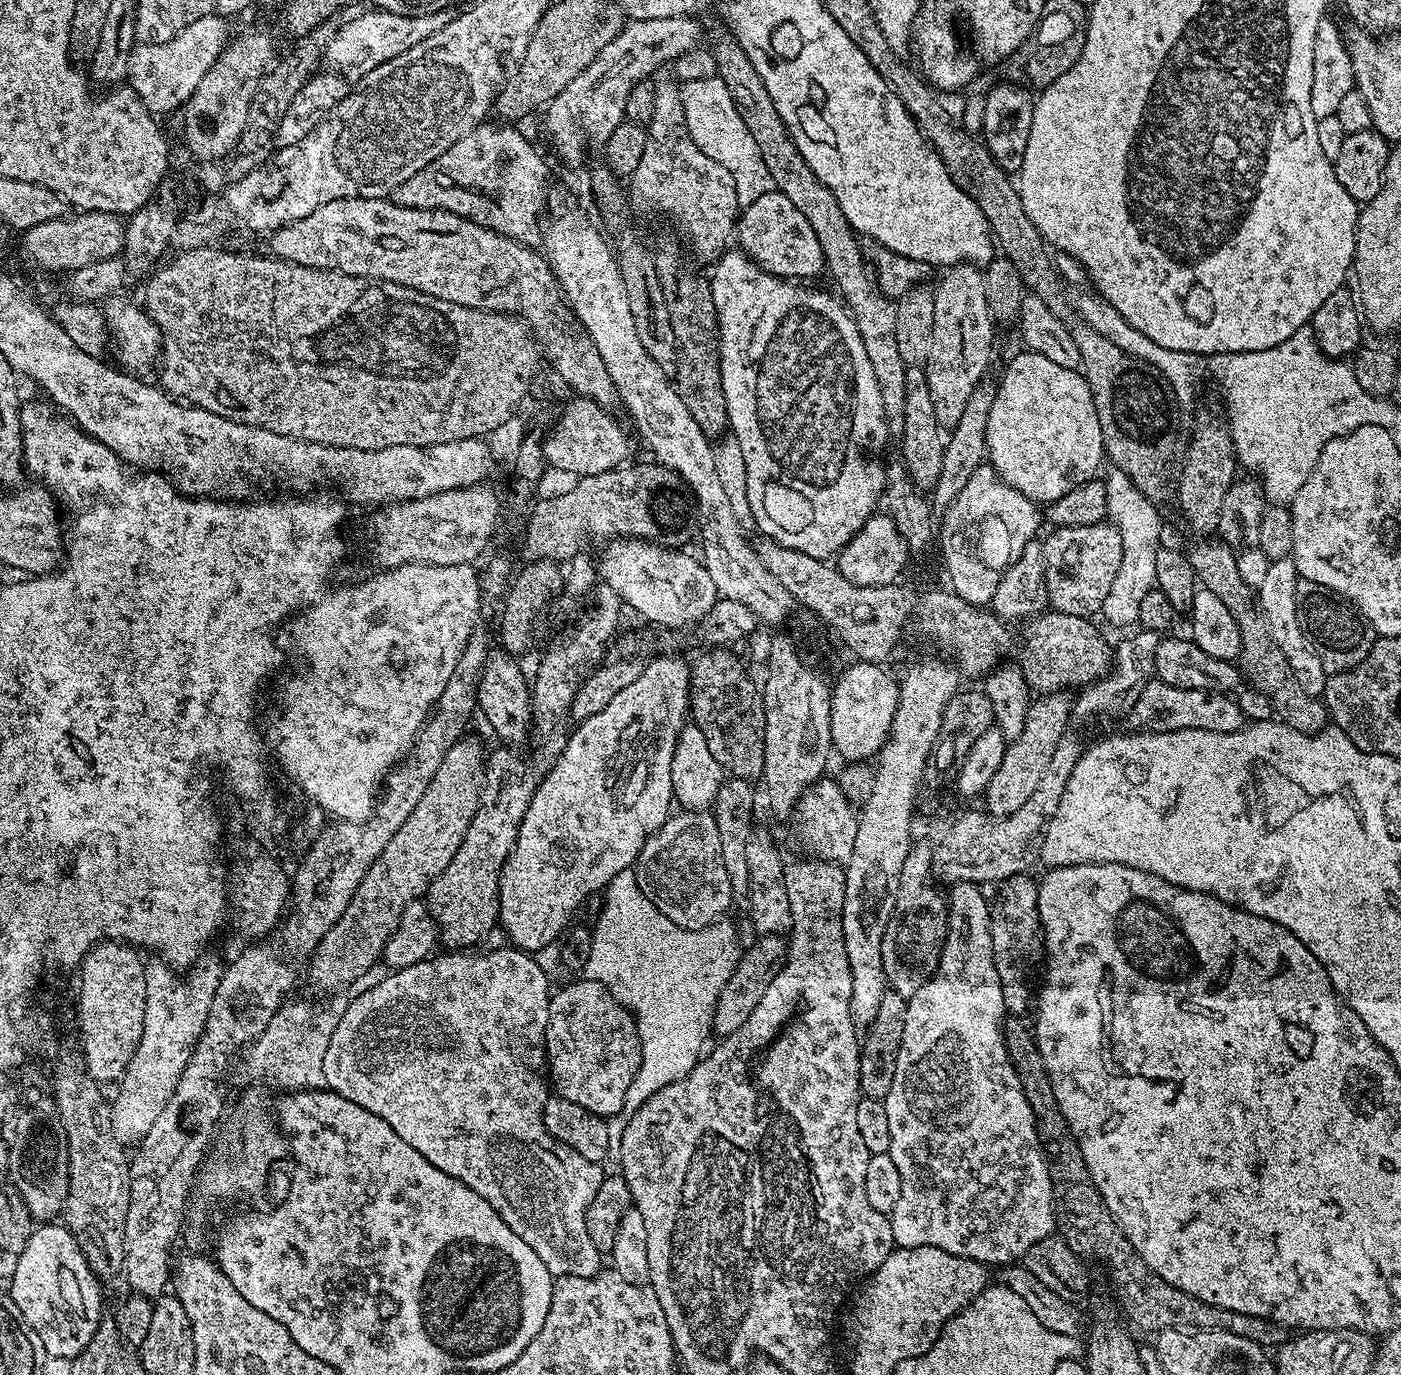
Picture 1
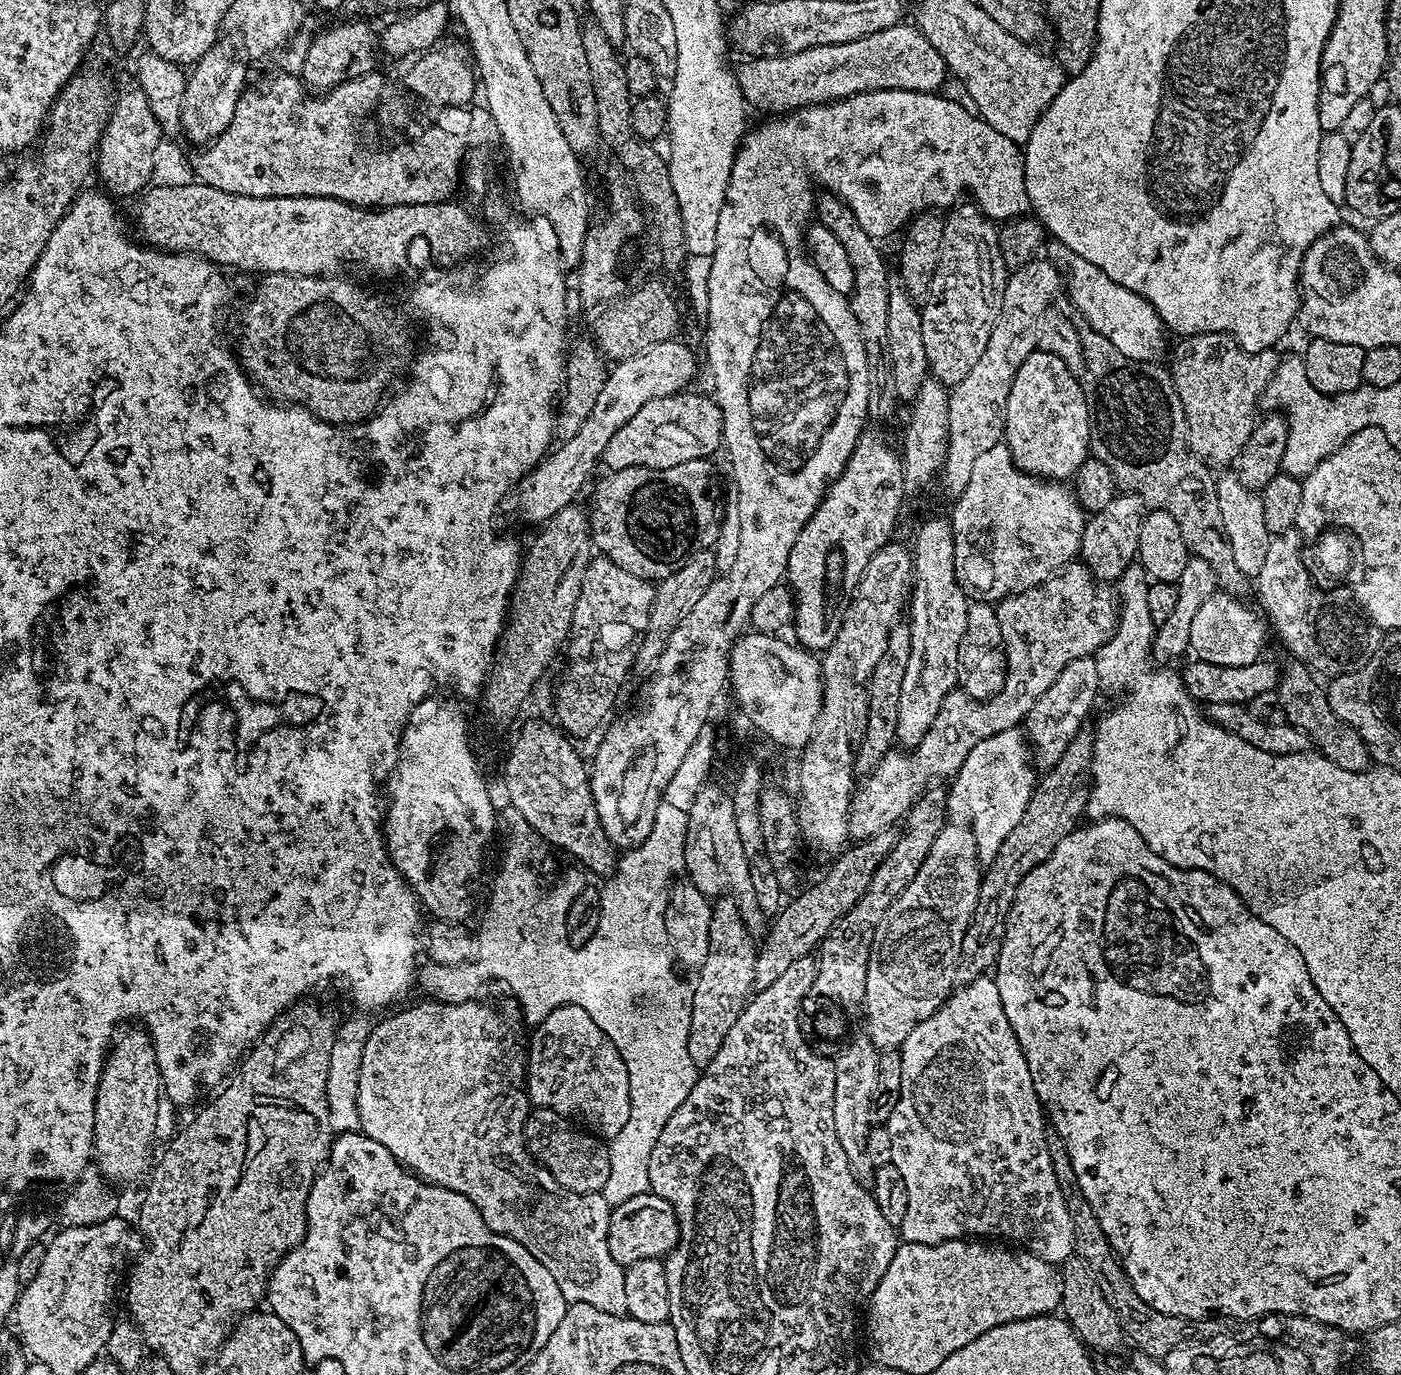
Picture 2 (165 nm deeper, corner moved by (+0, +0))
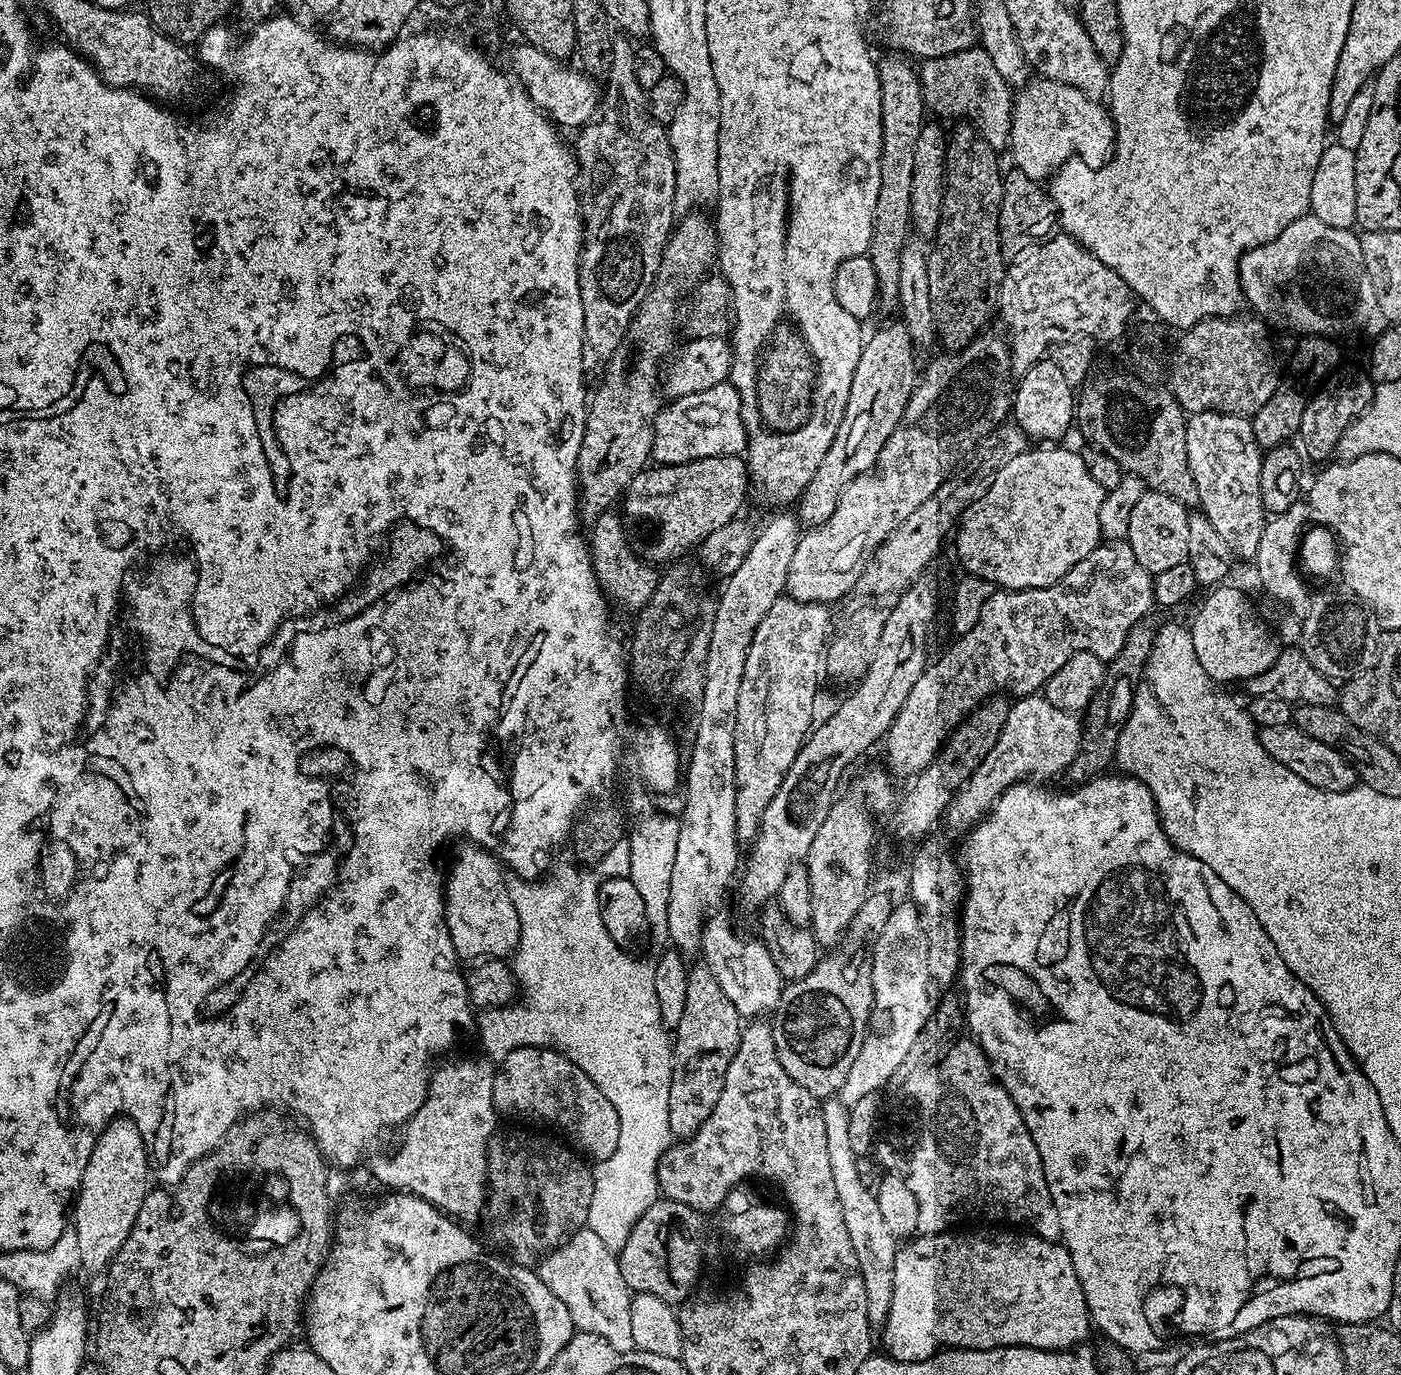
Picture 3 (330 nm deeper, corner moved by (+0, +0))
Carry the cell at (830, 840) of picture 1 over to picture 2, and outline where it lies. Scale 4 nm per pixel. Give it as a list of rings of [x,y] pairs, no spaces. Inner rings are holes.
[[[1082,562],[1065,564],[1054,576],[1049,576],[1038,586],[1025,592],[1015,592],[995,605],[998,626],[1002,626],[1002,642],[1006,654],[1008,676],[1004,679],[1002,690],[989,700],[975,700],[963,690],[953,690],[948,699],[942,702],[930,730],[911,750],[893,750],[878,762],[874,771],[859,781],[853,791],[848,808],[848,835],[853,841],[868,840],[874,834],[899,825],[908,815],[910,806],[933,782],[942,782],[956,775],[956,771],[966,762],[966,754],[978,746],[985,738],[1002,734],[1002,730],[1020,728],[1024,719],[1034,710],[1034,702],[1054,686],[1058,674],[1074,658],[1092,656],[1106,643],[1116,628],[1118,600],[1107,583],[1098,582],[1092,571]]]

